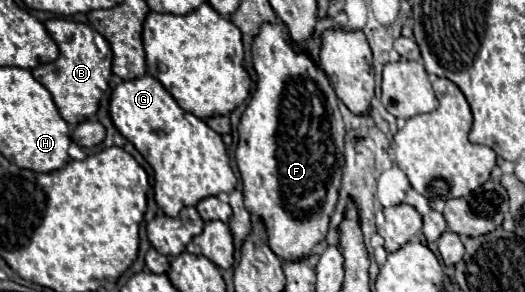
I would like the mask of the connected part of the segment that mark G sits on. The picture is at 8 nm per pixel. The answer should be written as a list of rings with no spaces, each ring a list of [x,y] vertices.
[[[152,75],[122,81],[110,97],[110,115],[116,129],[144,155],[154,169],[154,191],[158,207],[176,217],[184,207],[204,197],[232,193],[236,175],[222,137],[202,119],[178,107],[174,97]]]

